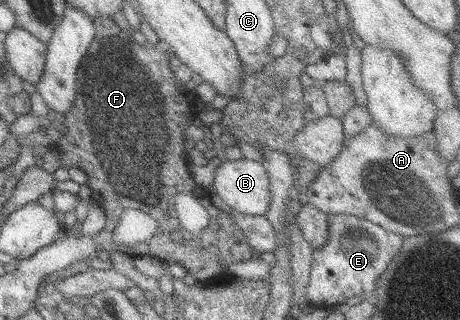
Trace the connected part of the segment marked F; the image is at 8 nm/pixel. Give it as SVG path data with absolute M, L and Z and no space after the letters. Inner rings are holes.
M97 17L93 20L93 24L95 27L94 39L92 40L92 43L90 44L86 55L84 55L84 57L82 58L79 71L77 71L76 73L76 81L78 81L78 86L76 86L76 102L74 102L74 106L72 106L72 111L64 115L64 118L62 119L64 126L66 127L66 135L63 135L62 138L64 146L61 146L58 143L56 143L56 145L54 144L49 146L47 148L48 153L46 153L46 155L44 155L42 159L35 159L35 166L38 166L41 169L48 171L52 175L54 175L56 170L60 169L60 167L67 169L78 168L86 173L86 175L88 176L88 180L85 183L85 194L91 202L100 204L102 207L104 207L107 216L106 226L103 228L102 231L94 236L96 237L96 239L94 239L94 242L96 242L96 246L100 250L106 250L110 254L117 249L119 251L124 250L123 247L116 247L113 244L112 233L114 232L116 225L118 225L119 223L122 212L125 209L134 208L145 211L146 213L148 213L148 215L150 215L150 217L152 217L152 219L156 219L156 223L158 223L158 234L156 234L156 236L152 237L150 240L144 242L144 245L146 245L146 253L151 256L159 257L162 261L166 263L169 261L174 261L174 263L180 263L180 265L182 265L182 267L185 267L188 270L189 274L193 275L198 281L205 280L211 278L212 276L215 276L216 274L219 274L220 272L226 270L229 265L232 265L232 263L251 259L253 257L254 251L248 245L246 239L244 239L244 235L242 235L240 227L238 227L238 225L236 225L234 221L230 221L230 219L228 219L229 217L222 210L215 208L212 202L210 203L210 209L212 209L212 211L210 211L209 225L208 227L206 227L206 229L204 229L197 245L193 246L189 241L181 241L176 244L172 242L172 233L176 231L182 231L180 223L176 217L176 194L190 193L194 196L200 197L200 199L205 199L205 201L211 199L211 194L200 184L196 184L196 182L194 182L193 175L191 171L189 171L188 167L190 164L189 159L187 159L186 155L184 154L184 131L187 127L189 127L191 122L195 121L195 114L197 109L196 105L199 102L198 97L195 95L194 91L190 91L185 87L185 85L182 85L182 82L176 79L173 70L170 69L169 59L174 55L171 47L166 42L159 41L156 44L145 43L146 47L138 47L134 39L130 41L130 37L128 37L128 32L126 33L124 30L120 29L118 27L118 24L116 24L116 22L114 22L112 18ZM120 53L126 53L126 57L130 55L130 59L120 59L120 57L118 57Z

